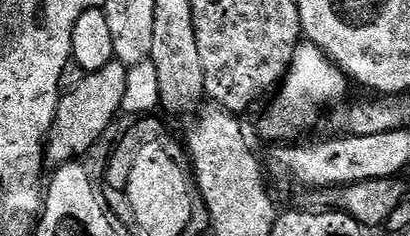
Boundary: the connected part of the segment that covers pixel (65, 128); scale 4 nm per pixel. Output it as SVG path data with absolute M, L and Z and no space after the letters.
M113 61L105 65L105 69L86 72L82 78L68 95L66 92L60 98L55 110L51 132L48 133L45 144L45 159L48 159L51 165L82 160L82 155L93 150L95 142L110 129L115 114L123 111L127 80L127 68L123 64Z

